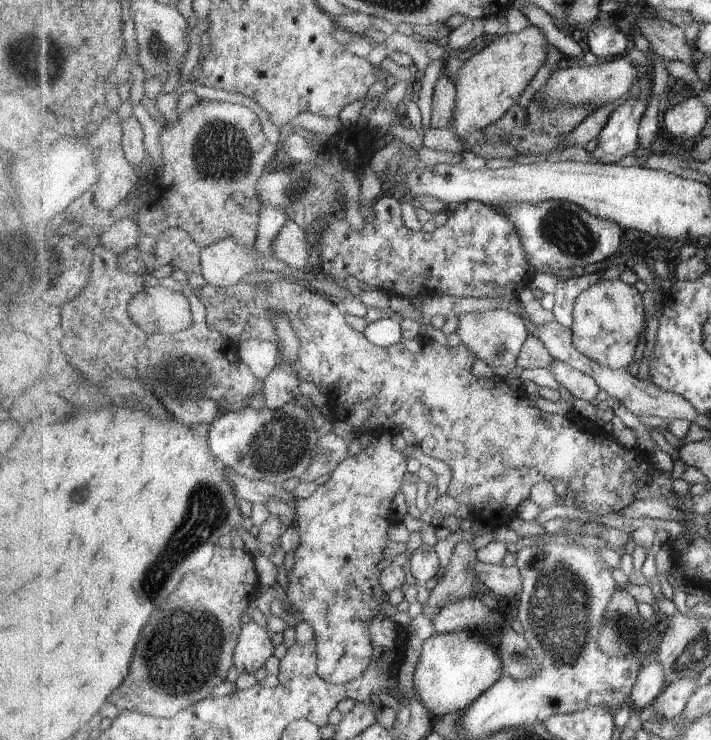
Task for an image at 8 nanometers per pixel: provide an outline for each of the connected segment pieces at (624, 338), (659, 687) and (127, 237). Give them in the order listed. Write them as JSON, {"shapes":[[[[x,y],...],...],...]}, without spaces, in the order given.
{"shapes":[[[[620,279],[602,280],[586,289],[575,304],[574,342],[586,356],[605,367],[620,370],[639,360],[646,330],[643,293]]],[[[650,660],[646,663],[636,683],[635,692],[632,695],[635,713],[644,712],[648,706],[655,704],[655,700],[665,691],[666,682],[665,666],[658,660]]],[[[121,218],[100,235],[99,244],[121,256],[131,248],[137,247],[143,235],[134,218]]]]}

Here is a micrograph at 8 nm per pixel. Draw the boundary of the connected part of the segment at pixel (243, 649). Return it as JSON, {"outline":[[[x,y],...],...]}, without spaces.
{"outline":[[[251,620],[243,628],[243,636],[235,652],[235,666],[242,674],[256,674],[274,656],[276,644],[268,628]]]}

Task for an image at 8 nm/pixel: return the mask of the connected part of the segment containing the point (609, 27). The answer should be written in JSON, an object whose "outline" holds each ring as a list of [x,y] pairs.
{"outline":[[[614,18],[597,20],[588,32],[588,40],[591,52],[598,56],[599,60],[606,60],[620,56],[628,52],[630,36],[624,34],[616,25]]]}

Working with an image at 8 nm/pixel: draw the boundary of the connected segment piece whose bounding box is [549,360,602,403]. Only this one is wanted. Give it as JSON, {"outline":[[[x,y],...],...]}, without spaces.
{"outline":[[[554,361],[549,369],[559,384],[566,387],[574,397],[580,398],[580,400],[583,398],[592,403],[600,394],[602,388],[594,377],[566,364],[564,361]]]}

